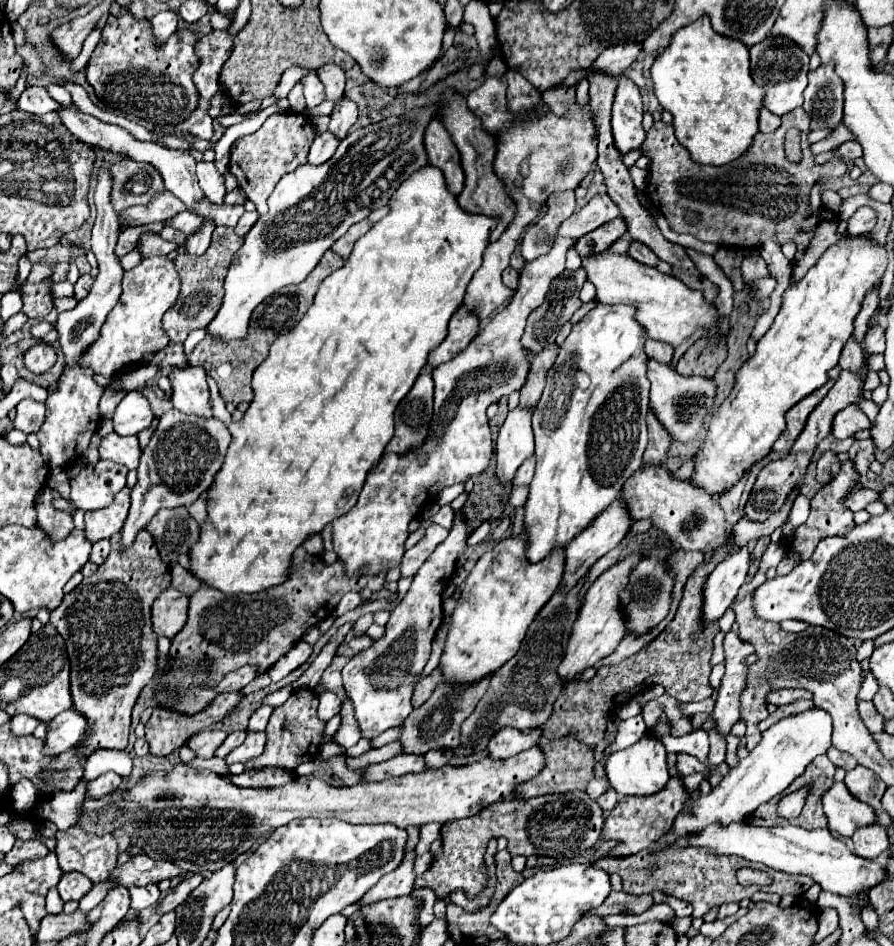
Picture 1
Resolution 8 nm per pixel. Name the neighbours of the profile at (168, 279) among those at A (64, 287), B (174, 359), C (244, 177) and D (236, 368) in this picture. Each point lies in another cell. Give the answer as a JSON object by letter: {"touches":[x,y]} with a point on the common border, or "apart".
{"A":"apart","B":{"touches":[162,349]},"C":"apart","D":"apart"}

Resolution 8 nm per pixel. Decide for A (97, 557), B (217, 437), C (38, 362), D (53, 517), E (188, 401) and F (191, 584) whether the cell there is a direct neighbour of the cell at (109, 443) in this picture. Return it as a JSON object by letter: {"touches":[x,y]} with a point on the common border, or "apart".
{"A":"apart","B":{"touches":[139,459]},"C":"apart","D":"apart","E":"apart","F":"apart"}

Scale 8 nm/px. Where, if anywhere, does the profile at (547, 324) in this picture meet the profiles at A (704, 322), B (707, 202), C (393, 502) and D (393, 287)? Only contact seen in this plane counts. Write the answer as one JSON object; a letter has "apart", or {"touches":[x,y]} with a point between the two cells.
{"A":{"touches":[585,271]},"B":"apart","C":{"touches":[534,309]},"D":"apart"}

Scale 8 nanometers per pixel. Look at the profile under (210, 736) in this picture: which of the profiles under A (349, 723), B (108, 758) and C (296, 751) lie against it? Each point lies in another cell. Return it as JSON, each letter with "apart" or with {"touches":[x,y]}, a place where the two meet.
{"A":"apart","B":"apart","C":"apart"}

